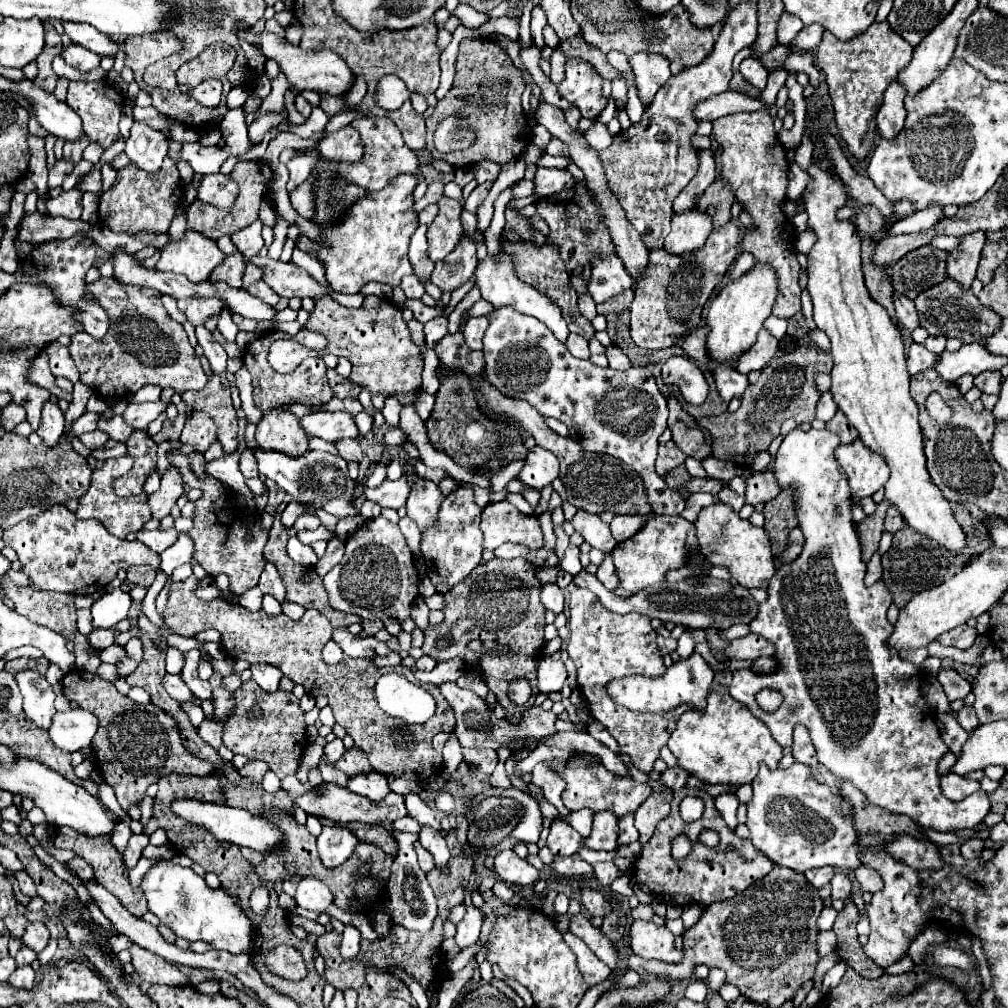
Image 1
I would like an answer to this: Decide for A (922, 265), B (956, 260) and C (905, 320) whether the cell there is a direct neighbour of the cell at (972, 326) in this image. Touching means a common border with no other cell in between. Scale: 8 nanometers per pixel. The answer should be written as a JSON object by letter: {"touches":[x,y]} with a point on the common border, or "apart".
{"A":{"touches":[930,286]},"B":{"touches":[959,284]},"C":{"touches":[916,313]}}

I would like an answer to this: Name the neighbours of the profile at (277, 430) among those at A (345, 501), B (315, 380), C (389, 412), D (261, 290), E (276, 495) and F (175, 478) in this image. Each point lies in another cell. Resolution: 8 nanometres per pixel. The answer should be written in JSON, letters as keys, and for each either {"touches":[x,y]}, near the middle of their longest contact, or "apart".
{"A":{"touches":[282,452]},"B":{"touches":[272,408]},"C":"apart","D":"apart","E":"apart","F":"apart"}

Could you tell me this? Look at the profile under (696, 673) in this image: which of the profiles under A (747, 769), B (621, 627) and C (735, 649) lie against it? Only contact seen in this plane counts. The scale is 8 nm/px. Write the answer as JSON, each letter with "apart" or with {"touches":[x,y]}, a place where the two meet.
{"A":{"touches":[705,703]},"B":{"touches":[641,712]},"C":"apart"}

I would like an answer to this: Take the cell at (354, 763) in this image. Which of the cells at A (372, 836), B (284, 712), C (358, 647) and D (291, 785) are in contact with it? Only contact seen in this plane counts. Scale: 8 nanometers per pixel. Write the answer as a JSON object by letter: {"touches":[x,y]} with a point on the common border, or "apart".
{"A":"apart","B":"apart","C":"apart","D":"apart"}

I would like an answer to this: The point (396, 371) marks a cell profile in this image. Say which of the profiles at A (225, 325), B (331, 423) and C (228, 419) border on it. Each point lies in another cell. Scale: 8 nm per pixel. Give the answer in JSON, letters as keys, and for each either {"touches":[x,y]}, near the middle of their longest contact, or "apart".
{"A":"apart","B":"apart","C":"apart"}

